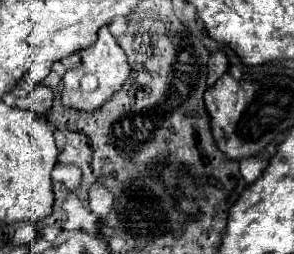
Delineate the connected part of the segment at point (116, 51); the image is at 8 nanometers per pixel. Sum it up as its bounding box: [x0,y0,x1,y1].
[62,26,130,112]

